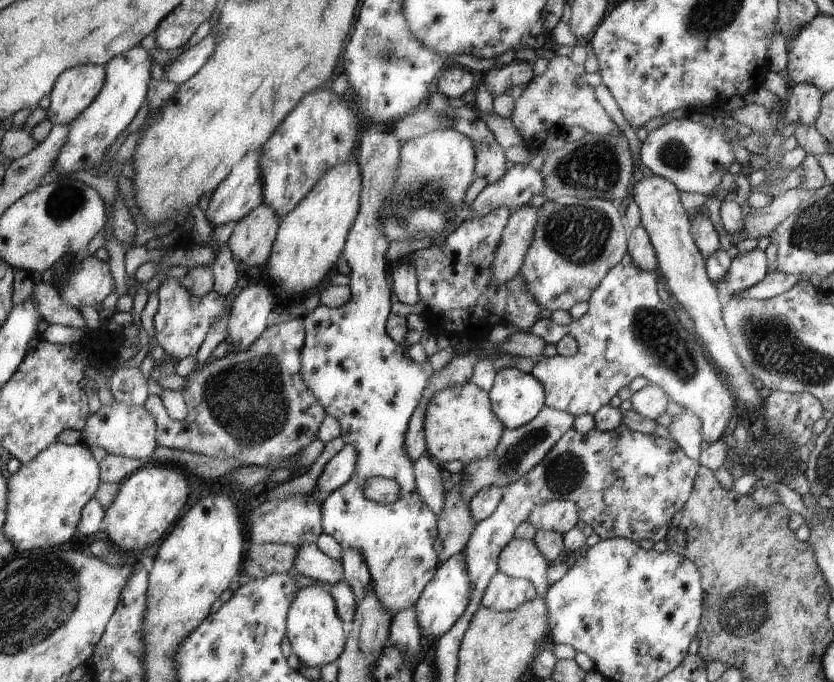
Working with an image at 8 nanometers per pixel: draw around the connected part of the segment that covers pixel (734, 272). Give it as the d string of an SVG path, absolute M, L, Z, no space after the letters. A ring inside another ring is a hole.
M756 248L749 252L738 253L732 264L727 278L718 281L716 288L724 299L746 291L747 288L764 280L768 274L768 257L764 251Z

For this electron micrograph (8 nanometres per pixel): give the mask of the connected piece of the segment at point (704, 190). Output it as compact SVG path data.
M672 116L667 124L648 133L642 141L640 160L651 173L672 181L681 191L714 195L713 190L720 185L722 175L736 161L732 144L724 134L714 126L702 126L687 116Z

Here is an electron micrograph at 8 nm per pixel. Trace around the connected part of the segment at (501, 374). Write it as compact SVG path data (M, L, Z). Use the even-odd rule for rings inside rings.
M506 367L496 372L495 383L489 392L492 412L507 429L523 427L531 422L546 406L546 388L532 373Z

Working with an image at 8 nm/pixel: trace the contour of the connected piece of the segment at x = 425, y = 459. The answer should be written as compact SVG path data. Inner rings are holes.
M428 454L422 455L413 463L417 491L422 502L436 515L444 508L445 488L441 470Z

